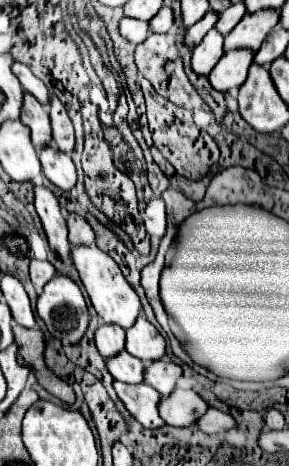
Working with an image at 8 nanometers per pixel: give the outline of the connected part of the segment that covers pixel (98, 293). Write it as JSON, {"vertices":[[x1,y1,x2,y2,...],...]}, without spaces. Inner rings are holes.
{"vertices":[[71,246,71,258,73,258,73,264,81,276,81,282,91,298,91,304,97,310,97,314,103,318,103,322,119,324,125,330,131,324,135,324,135,318,141,312,141,302,139,302,135,290,127,284,125,276,121,274,119,266,115,264,115,260,109,254,105,254,103,250,99,250,97,246]]}

